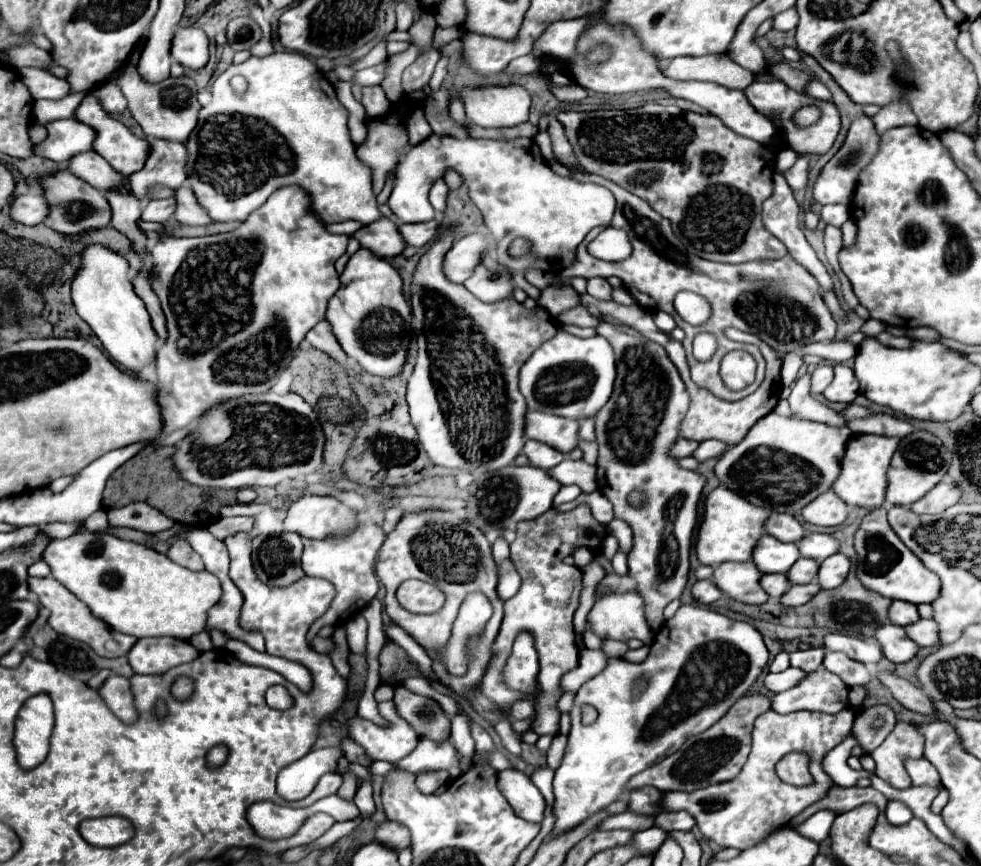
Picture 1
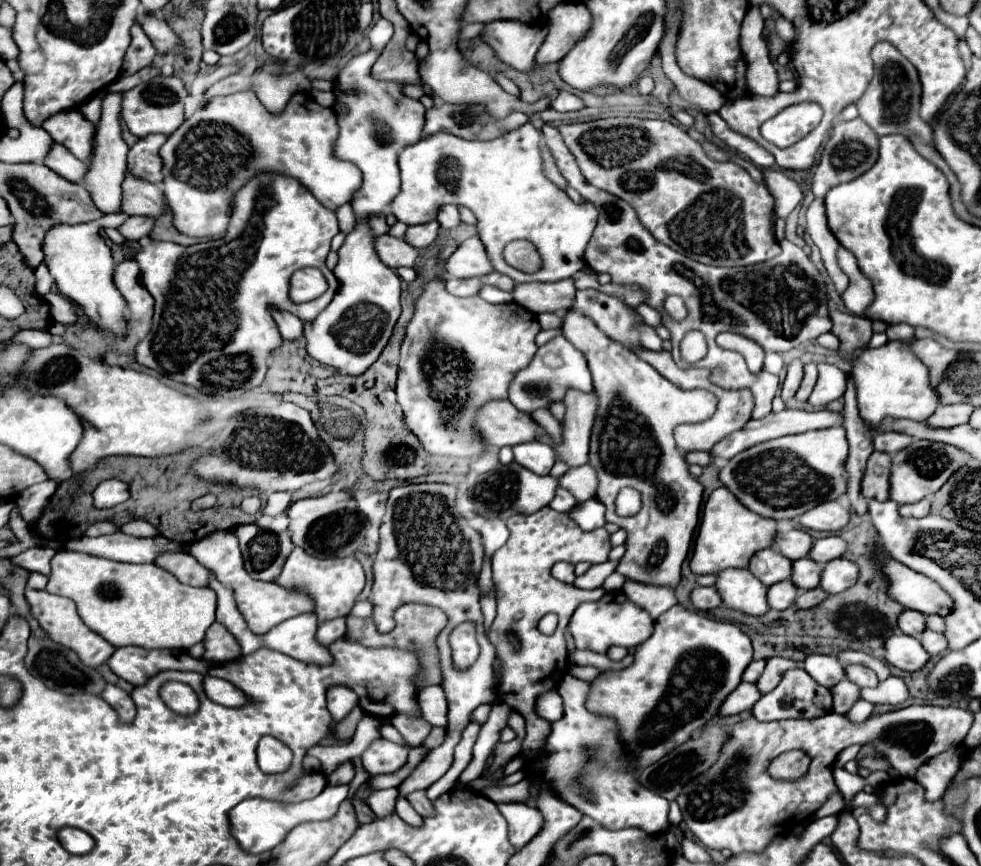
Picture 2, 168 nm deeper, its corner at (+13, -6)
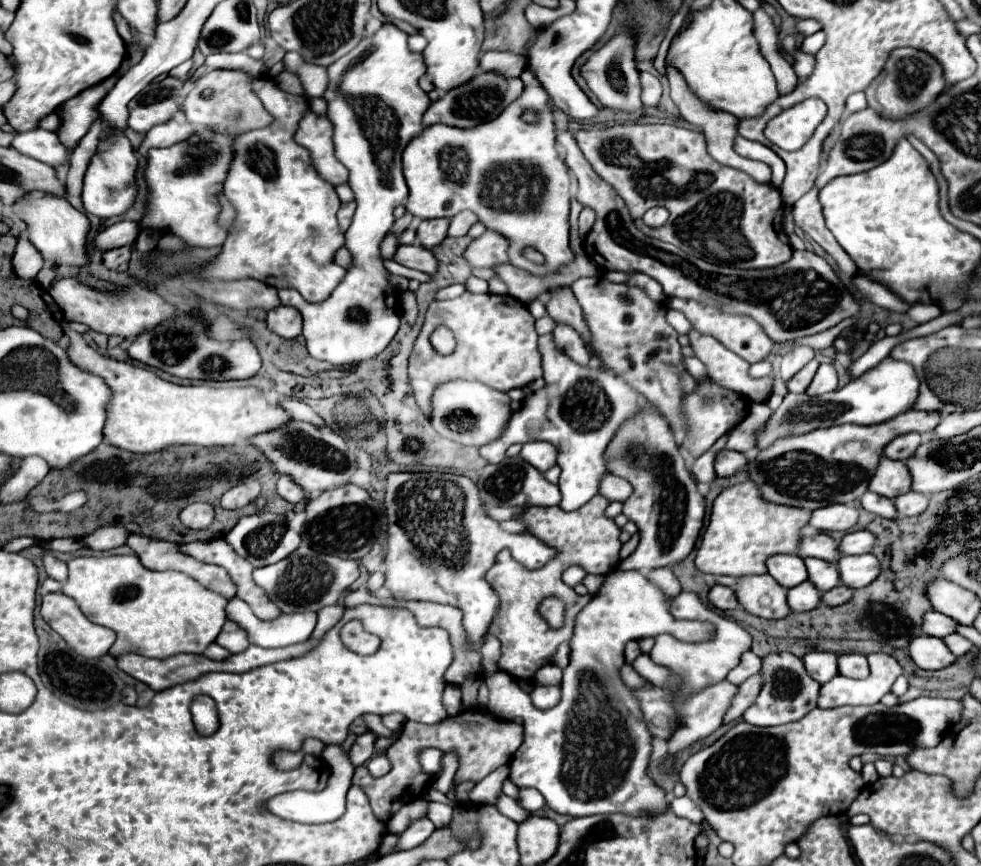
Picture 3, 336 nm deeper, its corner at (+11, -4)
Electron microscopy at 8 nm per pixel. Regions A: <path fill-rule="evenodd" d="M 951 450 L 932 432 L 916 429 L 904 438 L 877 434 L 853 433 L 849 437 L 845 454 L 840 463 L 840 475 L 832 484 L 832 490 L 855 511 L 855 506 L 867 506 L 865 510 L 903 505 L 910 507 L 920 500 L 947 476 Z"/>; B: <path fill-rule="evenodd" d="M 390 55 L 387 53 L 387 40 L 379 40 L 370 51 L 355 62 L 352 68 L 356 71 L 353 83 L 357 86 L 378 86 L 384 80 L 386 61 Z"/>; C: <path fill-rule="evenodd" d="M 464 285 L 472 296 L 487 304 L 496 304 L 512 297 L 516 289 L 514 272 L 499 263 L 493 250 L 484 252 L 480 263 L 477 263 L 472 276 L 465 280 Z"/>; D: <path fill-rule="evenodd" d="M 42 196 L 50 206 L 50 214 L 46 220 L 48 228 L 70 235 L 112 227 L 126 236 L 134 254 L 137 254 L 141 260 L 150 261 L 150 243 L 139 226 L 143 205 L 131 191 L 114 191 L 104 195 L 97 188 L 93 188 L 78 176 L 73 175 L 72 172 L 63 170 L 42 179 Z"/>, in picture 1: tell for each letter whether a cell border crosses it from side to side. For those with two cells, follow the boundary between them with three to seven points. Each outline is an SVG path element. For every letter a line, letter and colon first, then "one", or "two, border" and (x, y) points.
A: two, border (900, 439), (892, 454), (886, 473), (885, 505)
B: two, border (385, 62), (383, 61), (377, 65), (364, 67), (356, 71)
C: one
D: two, border (106, 195), (105, 199), (111, 210), (110, 226)

